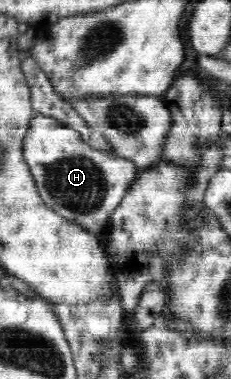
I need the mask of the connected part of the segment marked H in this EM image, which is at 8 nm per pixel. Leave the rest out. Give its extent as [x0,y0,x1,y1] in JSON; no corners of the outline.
[23,113,139,234]

